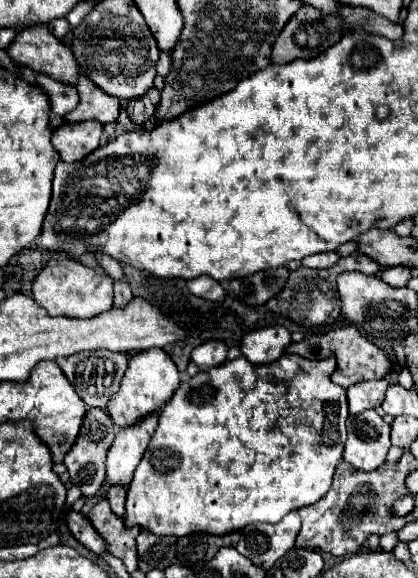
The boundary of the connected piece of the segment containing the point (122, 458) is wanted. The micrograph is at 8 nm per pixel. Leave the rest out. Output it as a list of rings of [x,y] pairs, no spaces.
[[[158,414],[146,416],[132,428],[122,428],[114,444],[108,450],[106,458],[106,484],[108,486],[120,486],[128,488],[130,478],[134,476],[134,468],[140,464],[148,442],[152,440],[152,434],[158,424]]]

